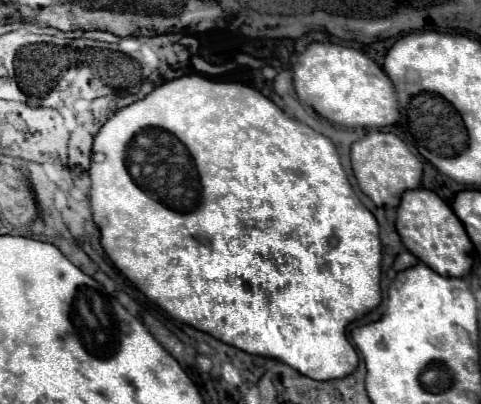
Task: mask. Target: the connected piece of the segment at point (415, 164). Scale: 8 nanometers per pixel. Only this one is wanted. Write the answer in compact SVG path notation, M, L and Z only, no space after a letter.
M370 131L356 143L352 143L352 169L362 193L366 193L376 205L396 207L406 189L418 189L422 179L422 161L408 149L408 145L386 131Z

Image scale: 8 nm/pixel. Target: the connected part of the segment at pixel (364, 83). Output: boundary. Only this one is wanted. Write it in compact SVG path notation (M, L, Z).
M310 43L292 67L294 89L300 101L314 107L324 119L344 127L378 129L394 125L400 117L392 81L365 52L336 43Z

